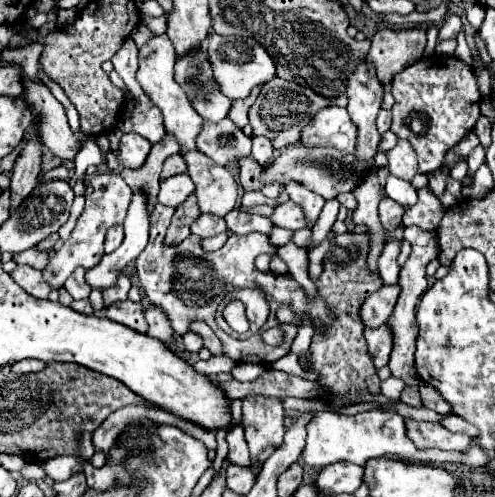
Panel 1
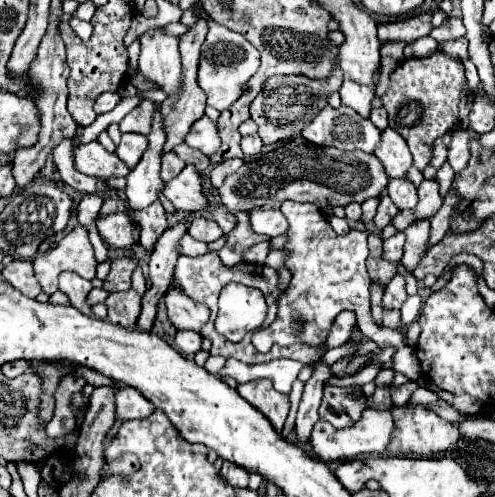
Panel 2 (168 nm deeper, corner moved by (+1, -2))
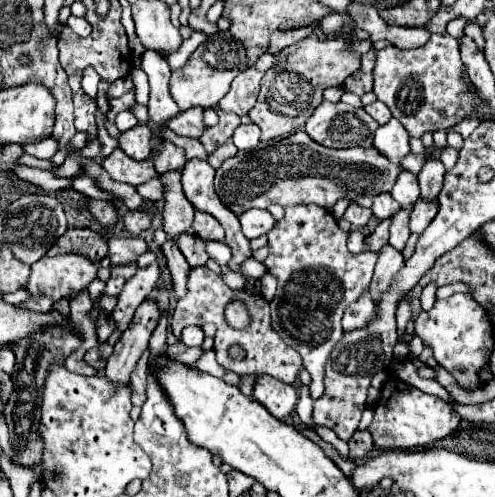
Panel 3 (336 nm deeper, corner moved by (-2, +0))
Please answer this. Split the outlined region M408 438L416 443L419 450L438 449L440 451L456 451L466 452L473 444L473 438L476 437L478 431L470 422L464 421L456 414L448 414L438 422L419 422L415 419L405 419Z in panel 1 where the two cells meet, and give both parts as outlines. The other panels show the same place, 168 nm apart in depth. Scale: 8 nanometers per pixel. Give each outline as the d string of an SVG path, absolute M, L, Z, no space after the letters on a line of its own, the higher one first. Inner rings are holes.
M450 413L447 416L444 416L444 418L439 421L439 424L452 432L467 434L472 439L475 438L478 433L477 428L474 427L474 425L464 421L463 418L456 416L456 414Z
M405 419L408 438L416 443L419 450L438 449L440 451L466 452L473 444L467 434L455 433L438 422L419 422Z

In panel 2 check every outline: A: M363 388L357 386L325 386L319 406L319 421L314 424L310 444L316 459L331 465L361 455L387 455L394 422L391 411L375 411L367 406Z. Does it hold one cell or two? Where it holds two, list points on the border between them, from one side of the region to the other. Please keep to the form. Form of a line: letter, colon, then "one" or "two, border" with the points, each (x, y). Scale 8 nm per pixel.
A: two, border (368, 407), (352, 426), (342, 429), (337, 429), (328, 422), (319, 419)

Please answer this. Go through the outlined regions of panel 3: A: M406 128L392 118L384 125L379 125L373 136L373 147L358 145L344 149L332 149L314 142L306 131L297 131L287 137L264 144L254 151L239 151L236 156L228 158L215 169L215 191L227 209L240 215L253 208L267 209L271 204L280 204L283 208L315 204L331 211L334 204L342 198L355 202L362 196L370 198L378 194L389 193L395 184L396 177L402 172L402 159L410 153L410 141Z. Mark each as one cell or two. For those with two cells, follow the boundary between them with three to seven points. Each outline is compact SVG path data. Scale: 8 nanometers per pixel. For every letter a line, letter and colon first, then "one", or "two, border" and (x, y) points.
A: two, border (372, 147), (375, 147), (390, 161), (400, 165)

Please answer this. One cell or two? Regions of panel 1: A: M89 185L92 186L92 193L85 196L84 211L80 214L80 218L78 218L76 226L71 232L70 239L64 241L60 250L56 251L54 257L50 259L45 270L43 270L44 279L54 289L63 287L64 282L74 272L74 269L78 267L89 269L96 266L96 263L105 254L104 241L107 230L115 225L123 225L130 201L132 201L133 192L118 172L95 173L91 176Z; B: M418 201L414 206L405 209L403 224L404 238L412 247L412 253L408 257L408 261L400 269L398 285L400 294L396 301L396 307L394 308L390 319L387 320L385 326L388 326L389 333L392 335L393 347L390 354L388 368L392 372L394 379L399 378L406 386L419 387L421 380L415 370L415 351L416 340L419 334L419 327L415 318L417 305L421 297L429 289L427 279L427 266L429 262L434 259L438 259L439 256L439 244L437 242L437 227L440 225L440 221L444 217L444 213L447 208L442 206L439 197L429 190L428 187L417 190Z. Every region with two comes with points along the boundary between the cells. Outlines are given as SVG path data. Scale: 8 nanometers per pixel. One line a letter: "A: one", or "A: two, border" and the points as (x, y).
A: one
B: two, border (406, 227), (417, 225), (427, 231), (436, 231)

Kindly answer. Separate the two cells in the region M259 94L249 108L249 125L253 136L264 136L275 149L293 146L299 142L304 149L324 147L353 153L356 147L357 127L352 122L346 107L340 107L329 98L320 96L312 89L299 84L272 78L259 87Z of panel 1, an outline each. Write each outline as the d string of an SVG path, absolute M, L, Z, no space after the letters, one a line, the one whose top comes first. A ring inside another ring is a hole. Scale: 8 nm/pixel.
M280 77L272 78L259 87L259 94L252 107L249 108L249 125L252 127L253 136L264 136L275 149L293 146L301 141L304 126L308 125L316 113L330 106L329 98L320 96L312 89L299 84L281 80Z
M331 102L330 106L316 113L310 123L304 126L301 143L304 149L324 147L353 153L356 147L357 127L352 122L346 107Z

